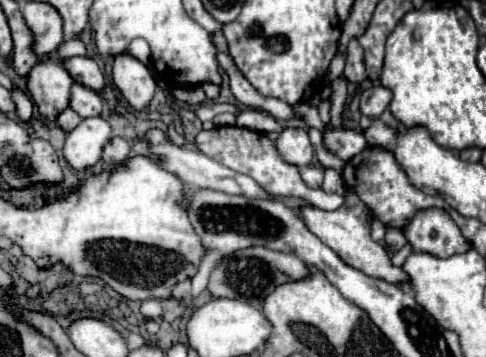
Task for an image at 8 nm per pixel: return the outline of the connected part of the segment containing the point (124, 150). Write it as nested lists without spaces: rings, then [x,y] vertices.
[[[112,137],[106,145],[104,145],[104,153],[102,159],[110,165],[120,165],[130,157],[130,143],[122,137]]]

